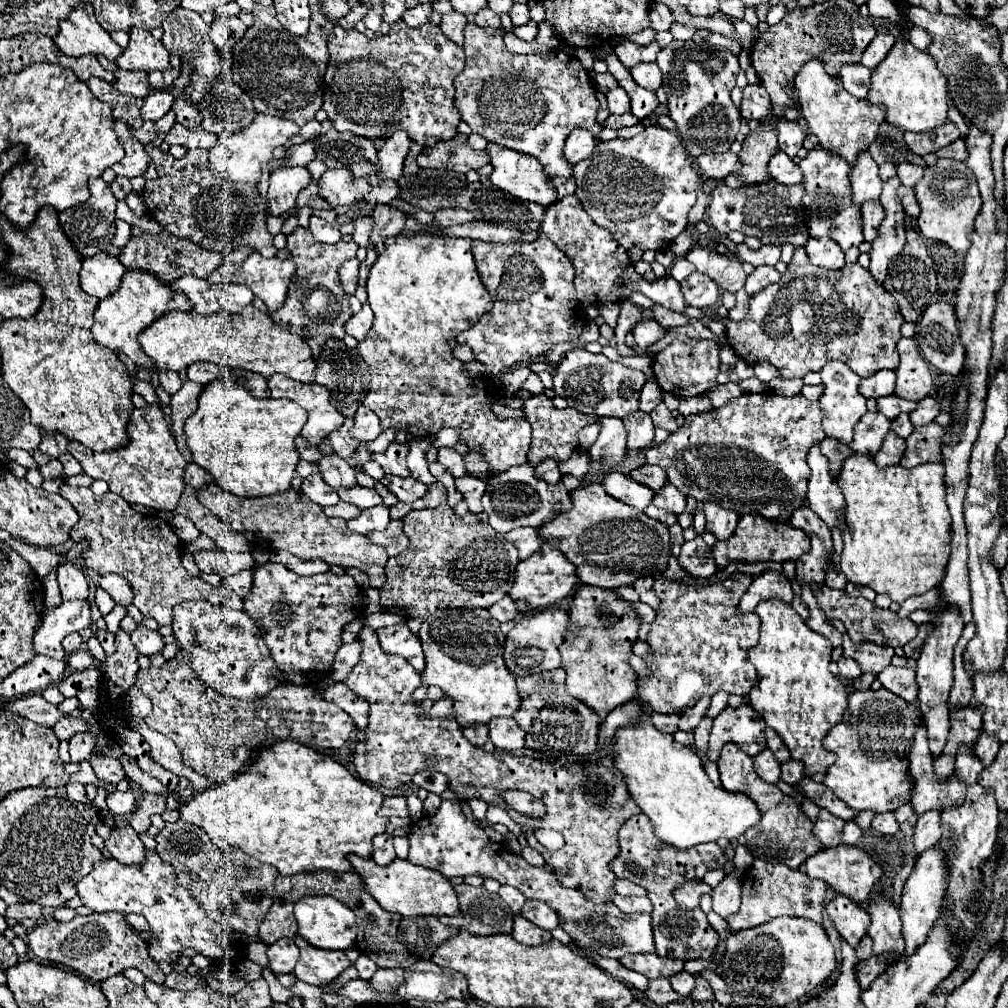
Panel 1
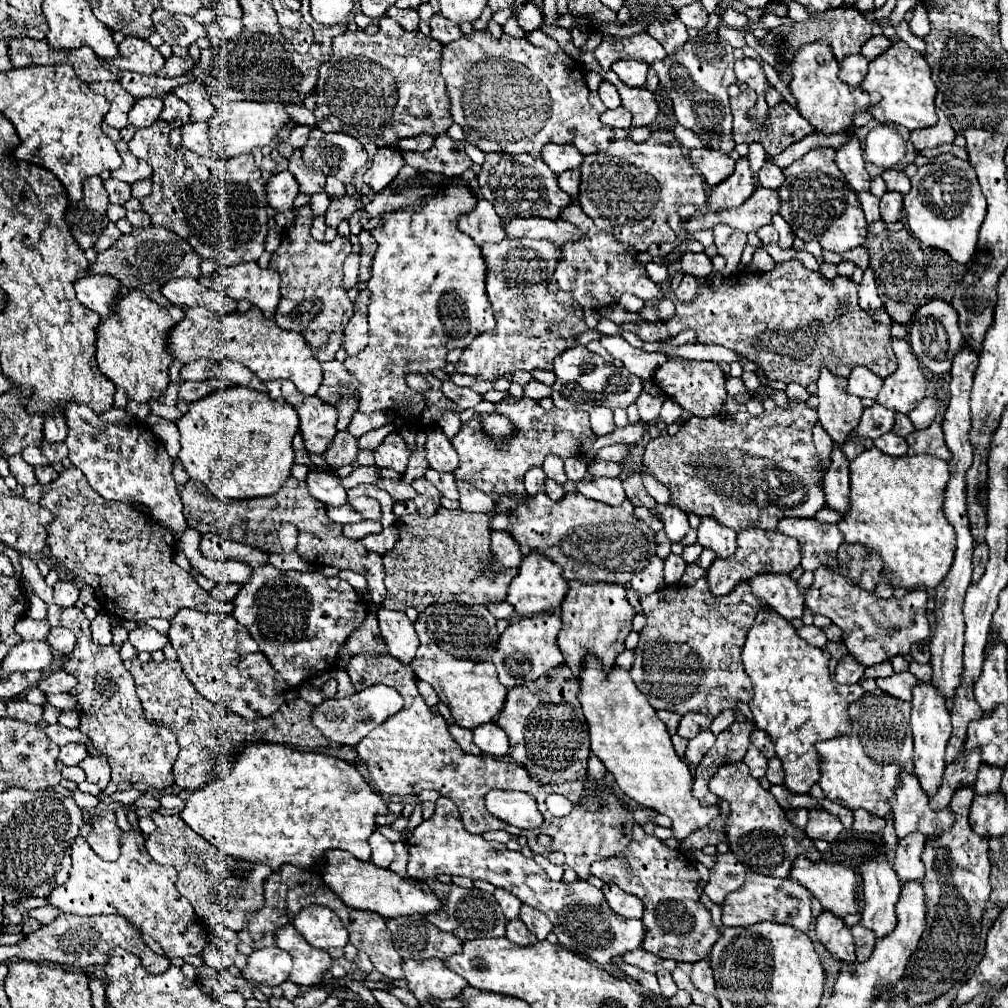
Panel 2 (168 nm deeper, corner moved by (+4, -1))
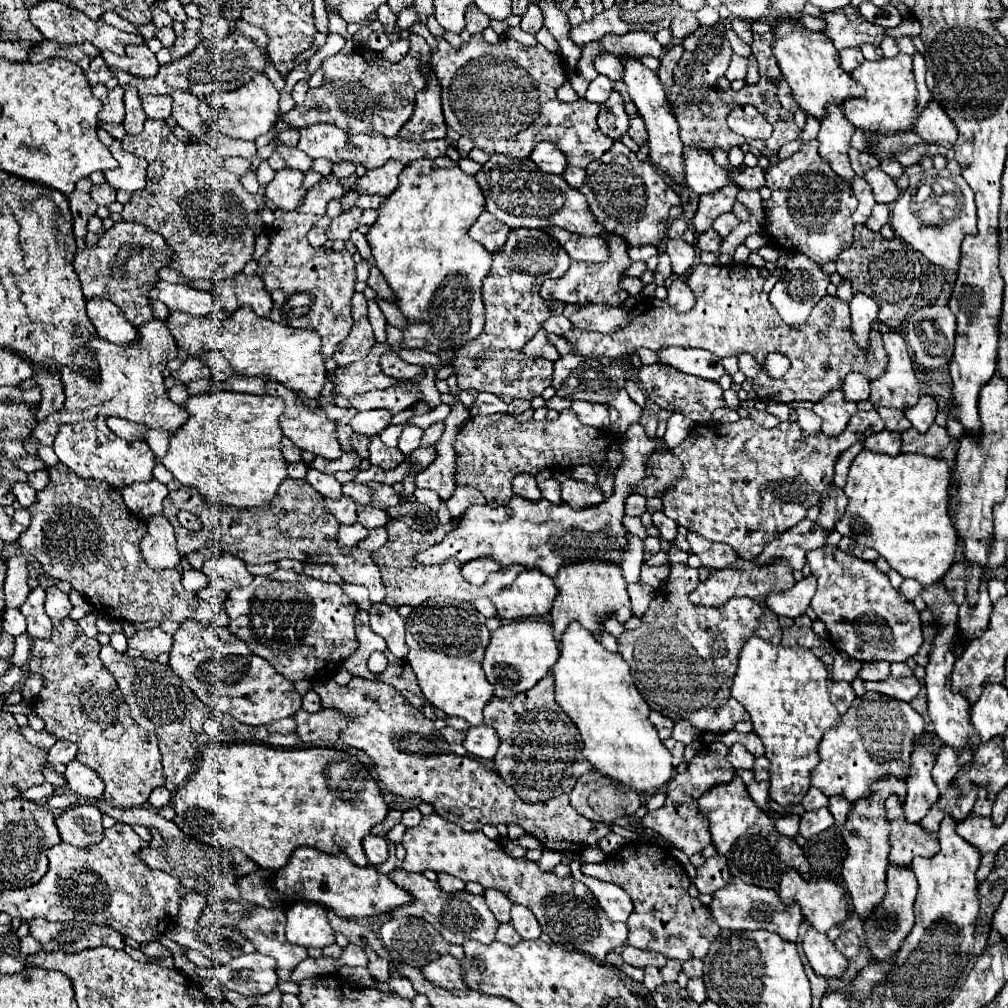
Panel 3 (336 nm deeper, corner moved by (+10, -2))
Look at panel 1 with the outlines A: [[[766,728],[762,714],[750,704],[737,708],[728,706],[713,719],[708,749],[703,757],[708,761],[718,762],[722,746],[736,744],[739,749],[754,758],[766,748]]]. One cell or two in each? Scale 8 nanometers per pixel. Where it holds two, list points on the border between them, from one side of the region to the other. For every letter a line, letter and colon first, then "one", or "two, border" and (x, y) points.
A: one

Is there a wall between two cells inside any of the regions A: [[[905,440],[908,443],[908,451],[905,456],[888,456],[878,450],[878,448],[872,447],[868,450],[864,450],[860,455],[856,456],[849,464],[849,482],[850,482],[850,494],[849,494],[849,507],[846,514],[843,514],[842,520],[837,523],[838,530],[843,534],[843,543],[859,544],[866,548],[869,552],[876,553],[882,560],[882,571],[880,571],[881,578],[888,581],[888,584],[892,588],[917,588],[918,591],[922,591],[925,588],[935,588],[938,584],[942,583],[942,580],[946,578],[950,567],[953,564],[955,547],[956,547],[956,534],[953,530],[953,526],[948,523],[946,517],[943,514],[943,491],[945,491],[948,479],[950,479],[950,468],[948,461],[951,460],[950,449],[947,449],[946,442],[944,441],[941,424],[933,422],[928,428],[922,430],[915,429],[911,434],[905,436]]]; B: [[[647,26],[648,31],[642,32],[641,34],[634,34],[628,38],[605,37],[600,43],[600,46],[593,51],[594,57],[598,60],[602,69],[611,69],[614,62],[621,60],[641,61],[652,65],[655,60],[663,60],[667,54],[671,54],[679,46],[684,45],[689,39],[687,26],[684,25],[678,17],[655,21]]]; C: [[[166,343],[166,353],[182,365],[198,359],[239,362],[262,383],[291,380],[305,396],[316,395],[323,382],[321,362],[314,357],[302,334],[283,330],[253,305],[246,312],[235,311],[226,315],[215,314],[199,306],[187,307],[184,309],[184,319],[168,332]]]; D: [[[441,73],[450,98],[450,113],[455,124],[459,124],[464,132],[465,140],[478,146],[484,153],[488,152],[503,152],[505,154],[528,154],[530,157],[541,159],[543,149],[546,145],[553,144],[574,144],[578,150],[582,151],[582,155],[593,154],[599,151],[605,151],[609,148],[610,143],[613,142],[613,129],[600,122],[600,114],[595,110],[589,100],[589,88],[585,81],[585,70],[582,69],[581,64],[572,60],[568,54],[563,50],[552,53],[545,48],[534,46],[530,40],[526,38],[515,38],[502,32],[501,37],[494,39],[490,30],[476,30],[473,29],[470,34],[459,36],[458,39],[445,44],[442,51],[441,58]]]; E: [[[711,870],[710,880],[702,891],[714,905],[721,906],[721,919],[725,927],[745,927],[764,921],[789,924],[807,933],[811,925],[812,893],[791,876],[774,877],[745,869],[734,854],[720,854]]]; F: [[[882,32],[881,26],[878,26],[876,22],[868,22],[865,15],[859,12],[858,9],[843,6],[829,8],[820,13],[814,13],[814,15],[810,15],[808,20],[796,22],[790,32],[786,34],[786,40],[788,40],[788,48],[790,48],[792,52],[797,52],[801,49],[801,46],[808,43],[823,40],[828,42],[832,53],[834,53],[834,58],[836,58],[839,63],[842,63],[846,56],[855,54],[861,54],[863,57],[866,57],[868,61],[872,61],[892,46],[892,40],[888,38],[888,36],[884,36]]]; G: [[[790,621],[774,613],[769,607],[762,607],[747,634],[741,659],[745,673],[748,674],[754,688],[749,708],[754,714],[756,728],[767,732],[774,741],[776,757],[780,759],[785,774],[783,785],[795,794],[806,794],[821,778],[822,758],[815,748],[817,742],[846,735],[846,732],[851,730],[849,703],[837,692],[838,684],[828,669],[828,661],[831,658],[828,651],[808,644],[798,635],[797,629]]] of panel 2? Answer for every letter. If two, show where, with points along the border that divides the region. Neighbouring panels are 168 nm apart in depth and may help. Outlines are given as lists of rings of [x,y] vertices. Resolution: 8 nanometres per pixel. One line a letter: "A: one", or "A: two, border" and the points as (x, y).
A: two, border (907, 455), (923, 453), (947, 461)
B: two, border (646, 31), (662, 44), (667, 53)
C: one
D: one
E: two, border (746, 870), (743, 883), (725, 898), (722, 906)
F: two, border (881, 34), (870, 37), (861, 46), (861, 53)
G: one

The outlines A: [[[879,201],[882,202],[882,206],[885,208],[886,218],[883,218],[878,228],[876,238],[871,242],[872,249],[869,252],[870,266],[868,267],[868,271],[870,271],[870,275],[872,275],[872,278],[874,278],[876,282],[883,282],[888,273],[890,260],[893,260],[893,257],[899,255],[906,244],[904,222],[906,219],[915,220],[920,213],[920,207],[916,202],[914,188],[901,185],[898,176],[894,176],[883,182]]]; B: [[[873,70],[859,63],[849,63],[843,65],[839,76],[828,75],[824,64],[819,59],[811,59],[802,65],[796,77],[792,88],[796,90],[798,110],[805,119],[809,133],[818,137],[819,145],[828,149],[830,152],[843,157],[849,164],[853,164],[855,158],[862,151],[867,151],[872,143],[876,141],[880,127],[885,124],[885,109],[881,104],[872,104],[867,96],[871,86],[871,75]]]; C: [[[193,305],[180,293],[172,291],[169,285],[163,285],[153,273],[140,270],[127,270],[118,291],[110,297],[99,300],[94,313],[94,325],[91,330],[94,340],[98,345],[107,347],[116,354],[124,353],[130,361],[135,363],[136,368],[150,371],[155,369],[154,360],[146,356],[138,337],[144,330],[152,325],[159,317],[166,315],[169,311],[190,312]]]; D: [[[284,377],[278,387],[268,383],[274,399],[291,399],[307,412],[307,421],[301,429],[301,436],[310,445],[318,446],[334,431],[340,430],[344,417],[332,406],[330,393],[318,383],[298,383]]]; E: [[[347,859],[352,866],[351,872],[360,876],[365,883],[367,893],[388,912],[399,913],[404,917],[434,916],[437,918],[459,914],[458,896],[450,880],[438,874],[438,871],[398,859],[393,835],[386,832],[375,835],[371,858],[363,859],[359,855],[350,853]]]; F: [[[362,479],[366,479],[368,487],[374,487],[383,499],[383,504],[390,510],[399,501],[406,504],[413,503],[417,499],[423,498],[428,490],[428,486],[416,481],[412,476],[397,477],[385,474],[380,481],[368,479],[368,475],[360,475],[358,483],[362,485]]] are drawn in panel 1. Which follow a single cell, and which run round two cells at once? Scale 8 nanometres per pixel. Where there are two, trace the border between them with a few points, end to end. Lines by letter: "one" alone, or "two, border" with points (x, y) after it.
A: two, border (901, 185), (896, 190), (896, 196), (906, 218)
B: two, border (838, 77), (842, 85), (849, 92), (859, 98), (866, 98)
C: one
D: one
E: two, border (370, 858), (381, 865), (388, 864), (394, 858), (397, 858)
F: two, border (379, 482), (389, 491), (399, 500)

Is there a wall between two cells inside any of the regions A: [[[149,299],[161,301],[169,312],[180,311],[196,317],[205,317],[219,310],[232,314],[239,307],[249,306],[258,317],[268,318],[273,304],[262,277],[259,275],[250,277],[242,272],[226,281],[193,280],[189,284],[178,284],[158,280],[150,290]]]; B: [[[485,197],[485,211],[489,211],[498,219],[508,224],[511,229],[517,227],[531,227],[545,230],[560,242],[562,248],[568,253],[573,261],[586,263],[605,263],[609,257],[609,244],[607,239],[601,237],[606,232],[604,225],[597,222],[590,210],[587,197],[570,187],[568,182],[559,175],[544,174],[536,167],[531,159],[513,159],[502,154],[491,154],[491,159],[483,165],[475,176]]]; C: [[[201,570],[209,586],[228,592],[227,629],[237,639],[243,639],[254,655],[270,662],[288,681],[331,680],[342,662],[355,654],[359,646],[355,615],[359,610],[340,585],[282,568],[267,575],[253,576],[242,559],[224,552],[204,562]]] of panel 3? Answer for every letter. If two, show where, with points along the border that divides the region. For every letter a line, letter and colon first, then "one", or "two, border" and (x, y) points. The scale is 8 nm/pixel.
A: two, border (189, 284), (209, 292), (214, 298), (215, 307), (218, 310)
B: two, border (545, 230), (548, 227), (560, 227), (578, 234), (600, 236)
C: two, border (254, 576), (249, 584), (235, 587), (228, 592)

